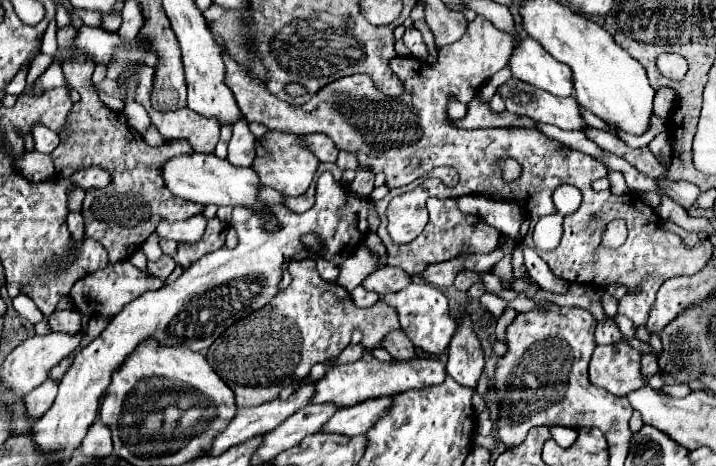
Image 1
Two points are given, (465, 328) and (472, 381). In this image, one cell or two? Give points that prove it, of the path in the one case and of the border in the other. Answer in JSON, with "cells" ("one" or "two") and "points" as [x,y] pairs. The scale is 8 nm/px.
{"cells":"one","points":[[455,351],[465,361],[469,377]]}

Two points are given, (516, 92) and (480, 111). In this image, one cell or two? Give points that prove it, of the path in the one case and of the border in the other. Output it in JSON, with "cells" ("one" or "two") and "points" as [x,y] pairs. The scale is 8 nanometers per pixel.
{"cells":"two","points":[[505,109],[508,112],[513,112],[514,114],[519,114],[520,116],[527,116],[528,118],[531,118],[534,122],[537,123]]}

